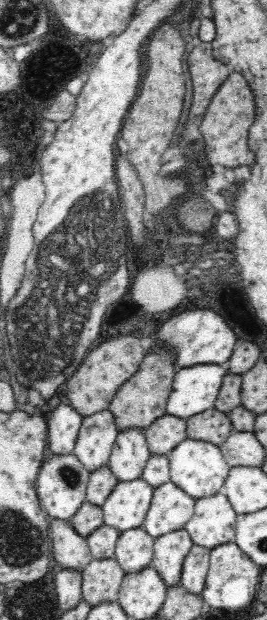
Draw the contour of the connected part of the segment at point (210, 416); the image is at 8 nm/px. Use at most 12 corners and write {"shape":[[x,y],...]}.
{"shape":[[215,407],[185,423],[192,441],[222,445],[234,431]]}

